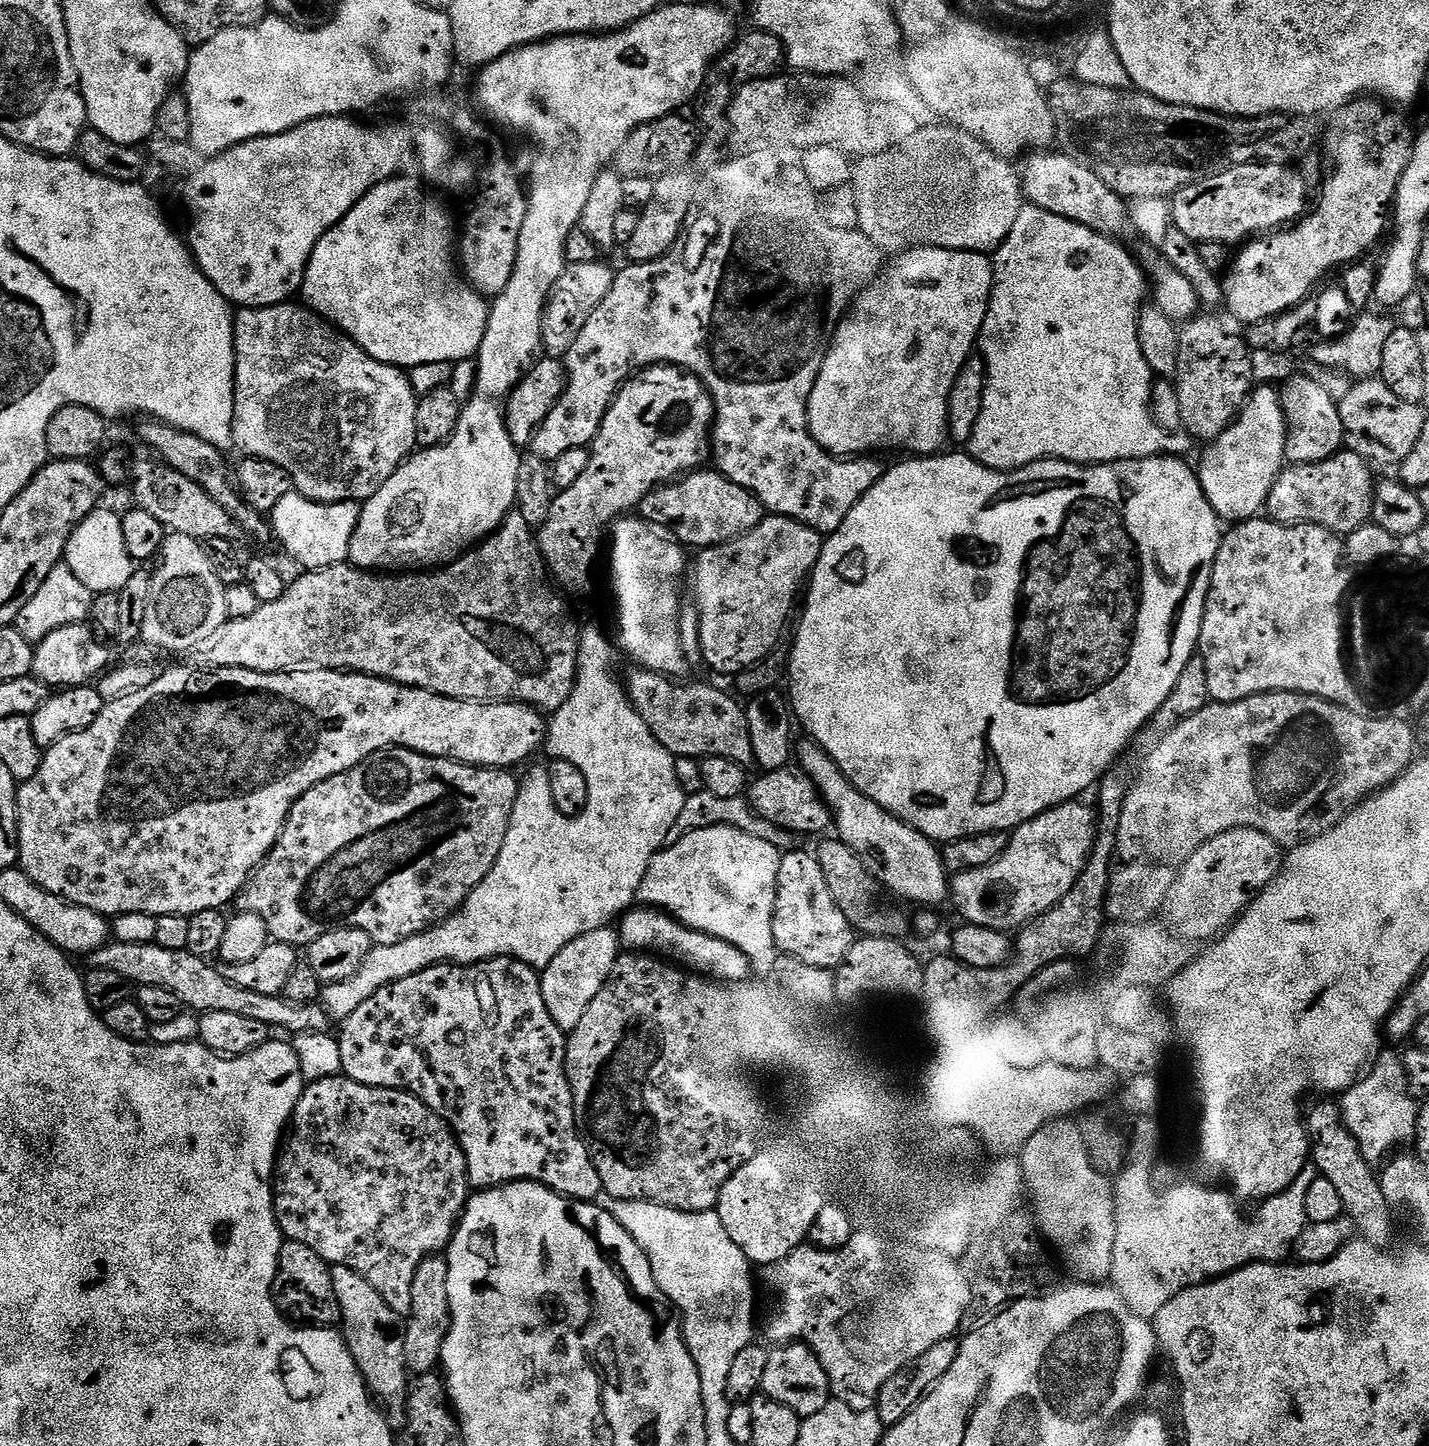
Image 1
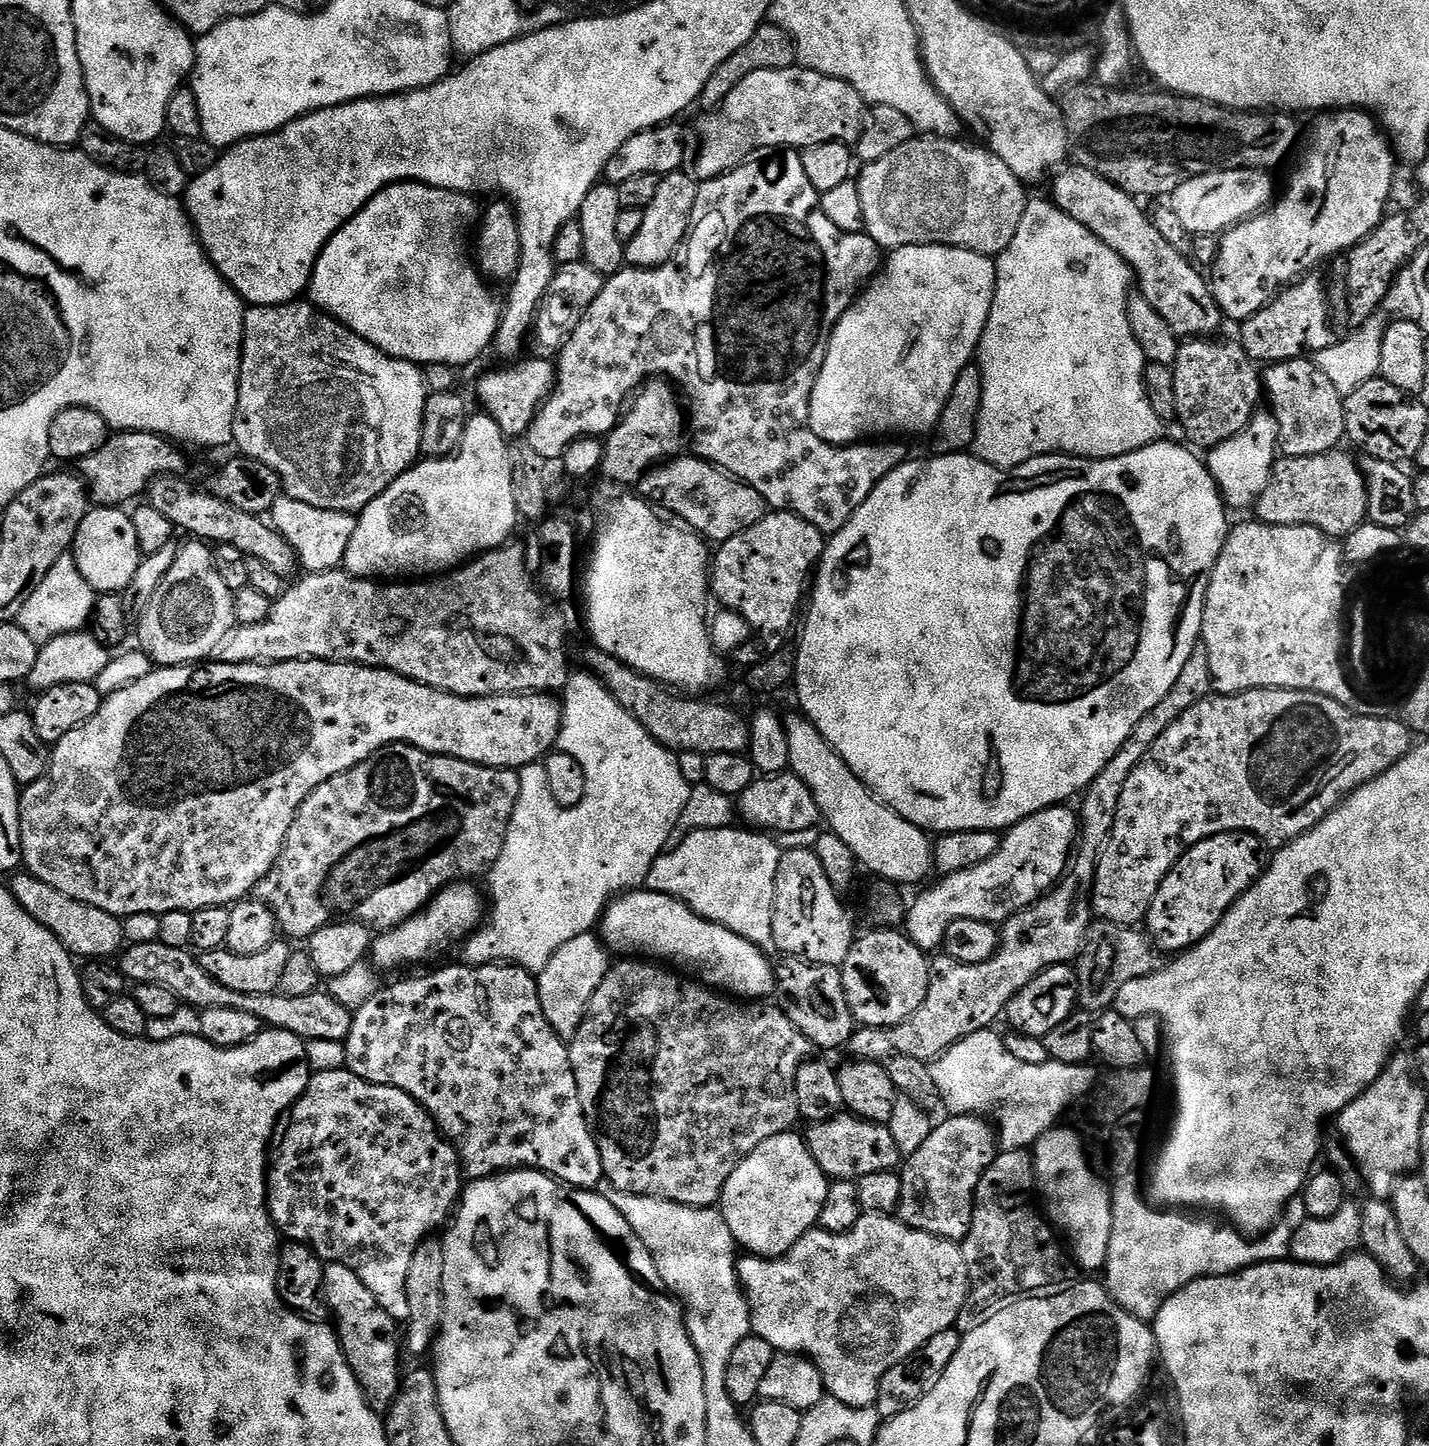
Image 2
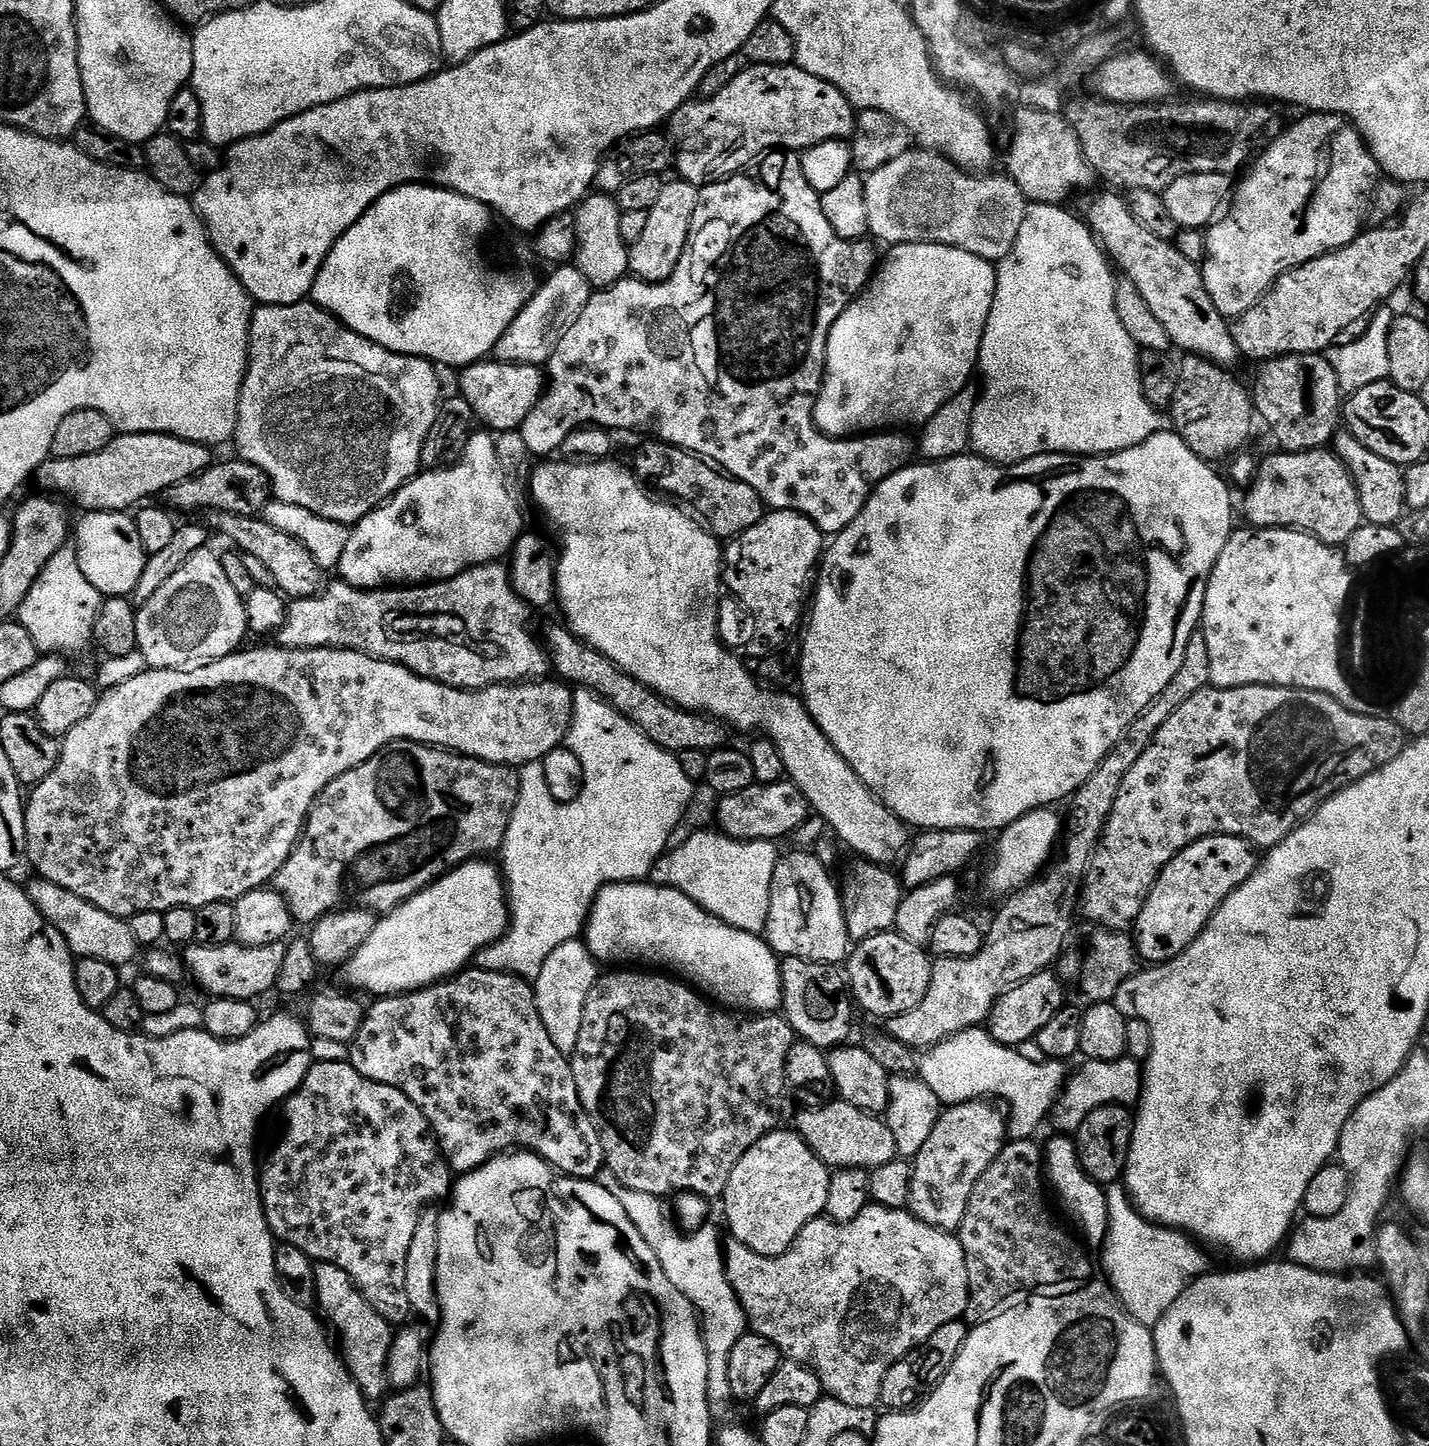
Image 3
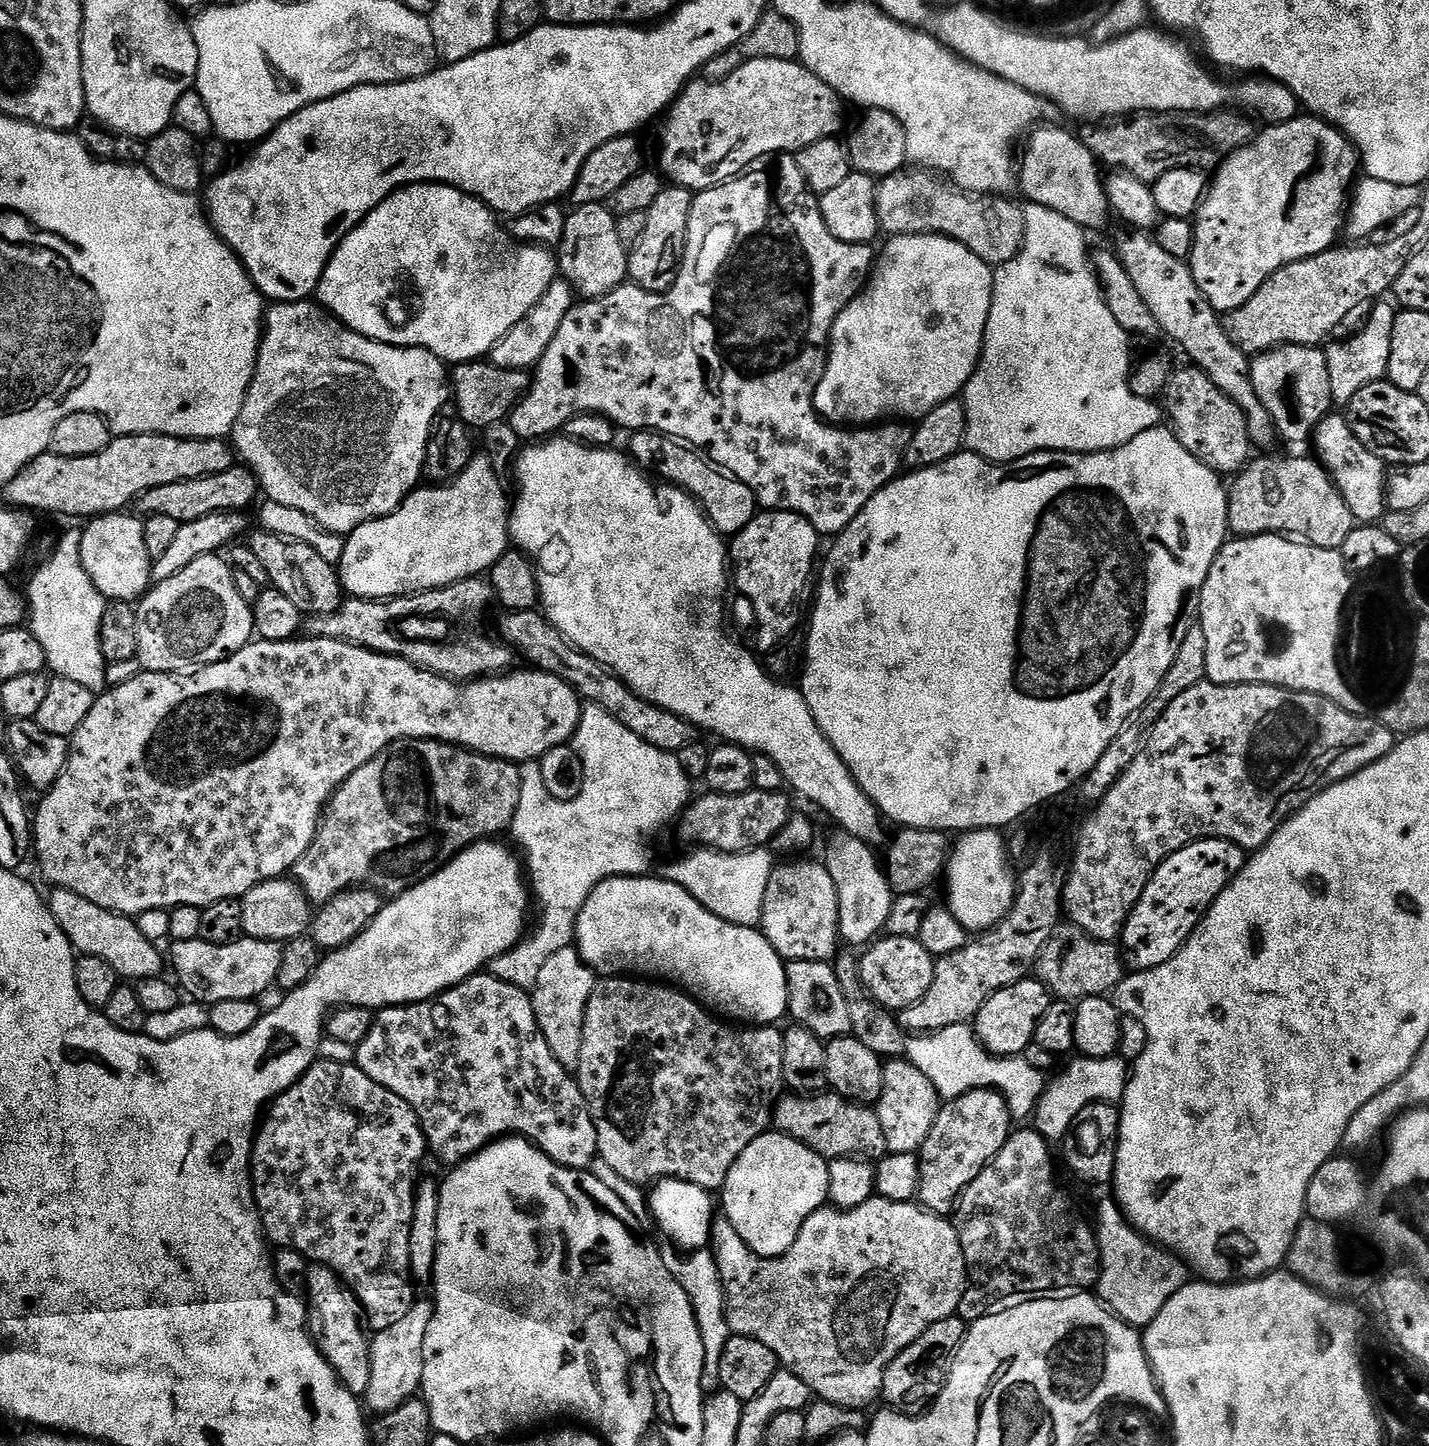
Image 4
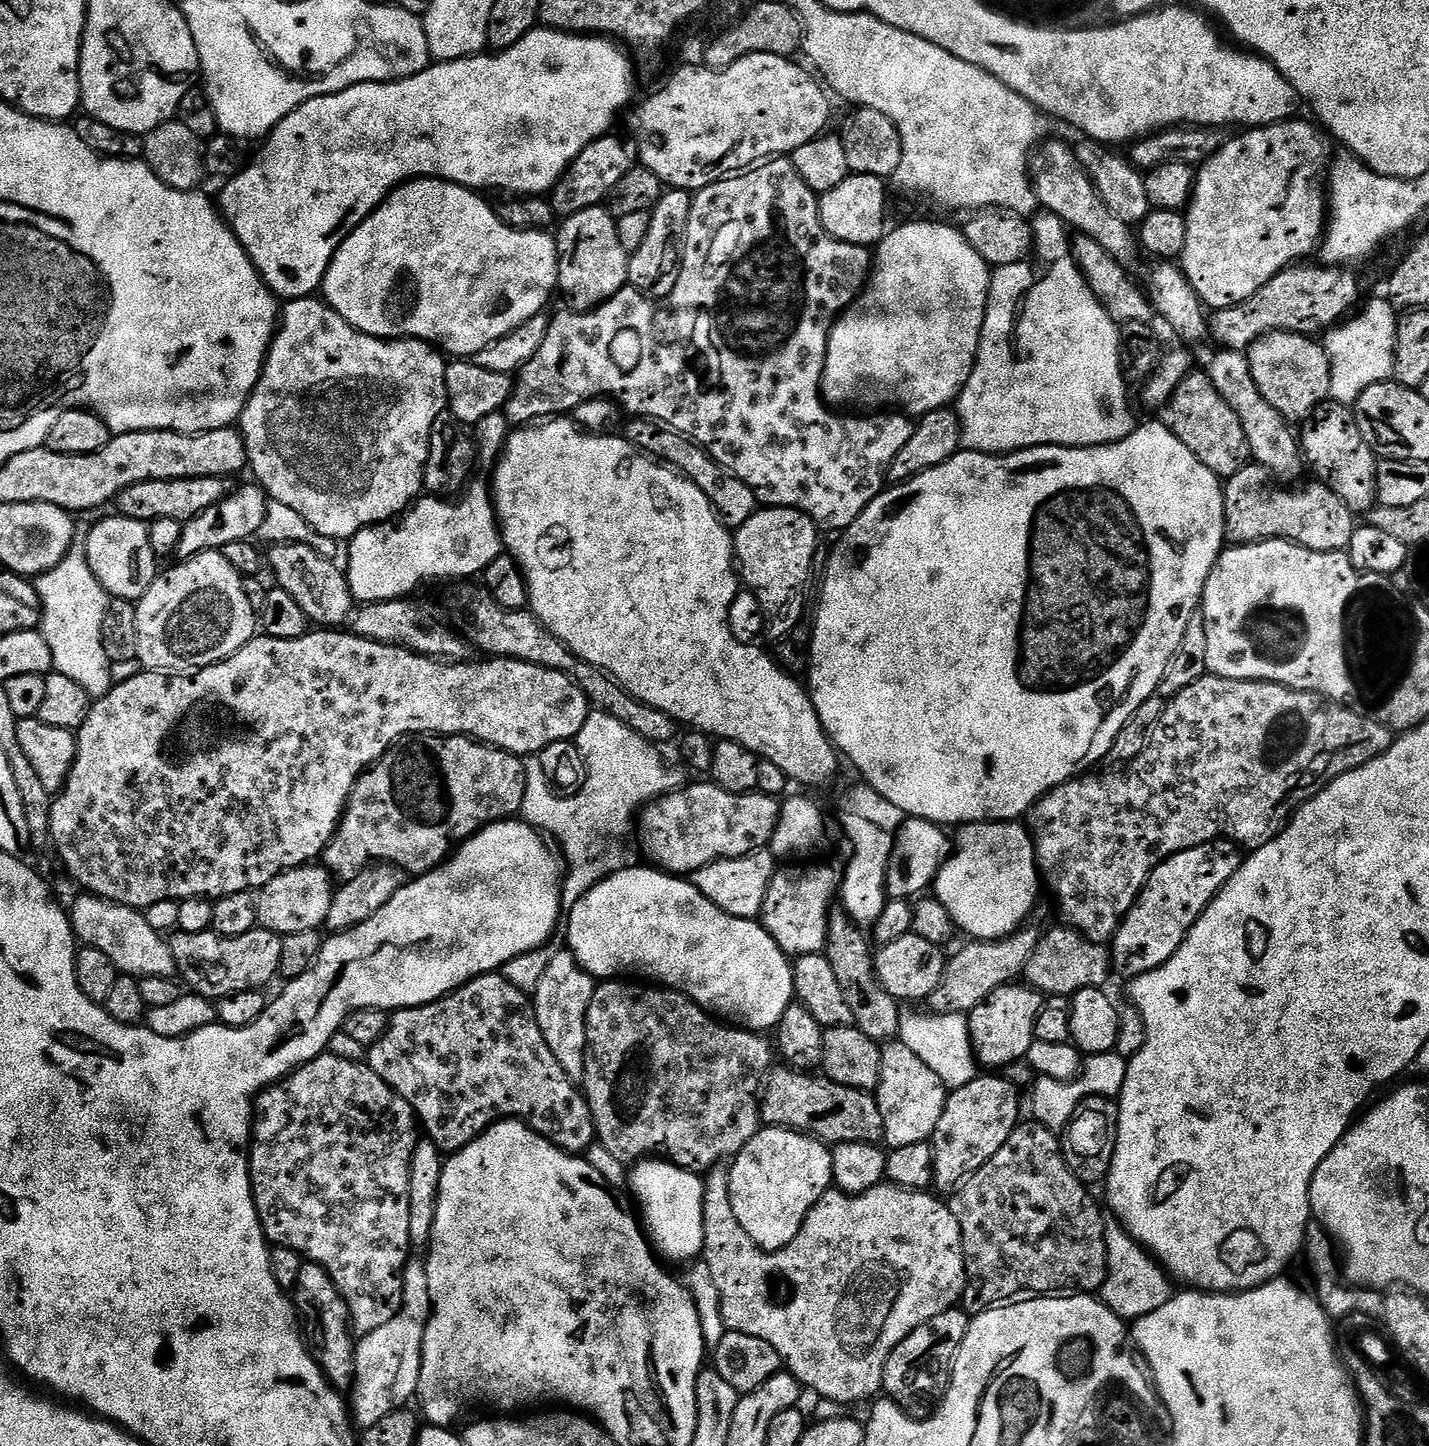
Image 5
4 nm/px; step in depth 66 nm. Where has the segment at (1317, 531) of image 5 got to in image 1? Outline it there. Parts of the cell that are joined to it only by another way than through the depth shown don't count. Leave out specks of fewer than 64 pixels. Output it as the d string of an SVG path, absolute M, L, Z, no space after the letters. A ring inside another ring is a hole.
M1341 450L1322 462L1285 467L1268 495L1267 519L1278 524L1322 526L1341 538L1346 537L1369 523L1374 491L1371 470L1369 461L1347 450Z

